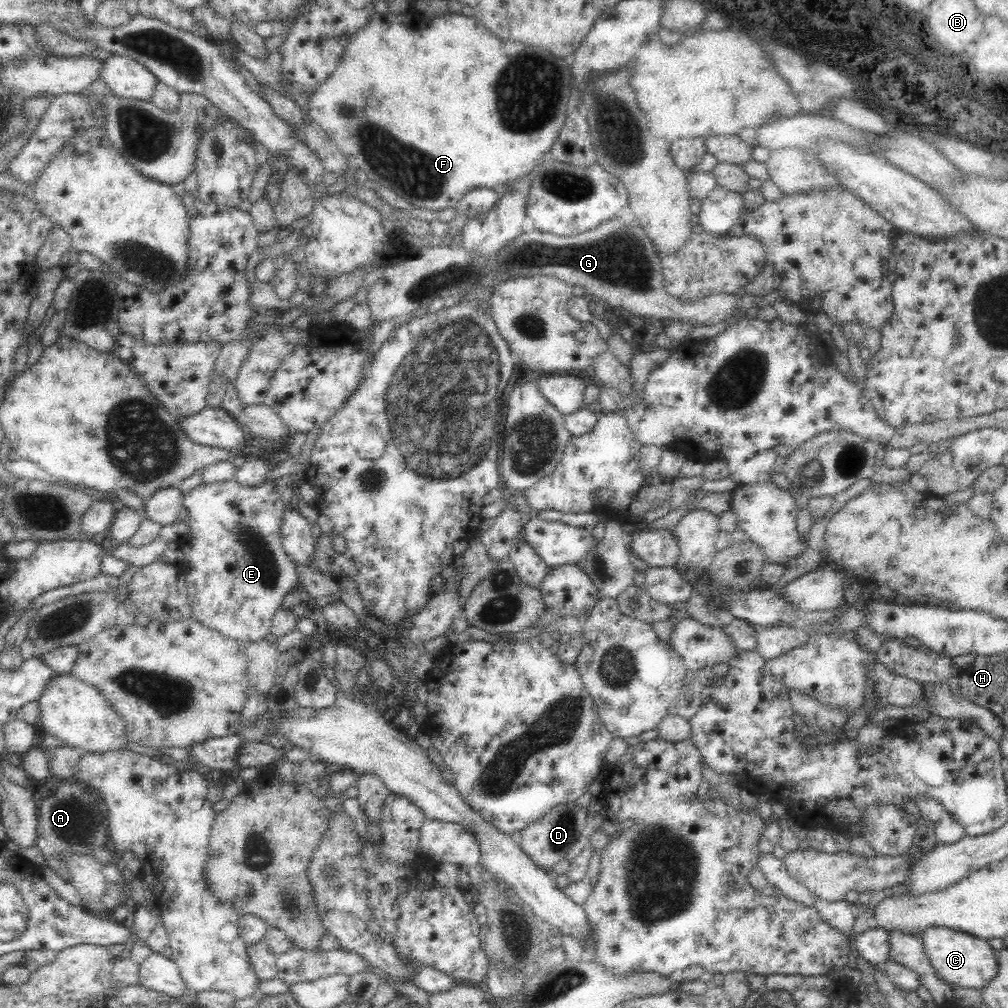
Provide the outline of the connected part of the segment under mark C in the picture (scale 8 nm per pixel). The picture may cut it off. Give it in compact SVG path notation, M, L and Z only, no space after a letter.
M932 925L930 928L924 929L916 936L921 940L924 954L928 957L936 974L946 983L950 982L966 1001L974 999L985 984L992 980L992 976L996 976L997 952L995 943L972 938L968 934L942 926Z

